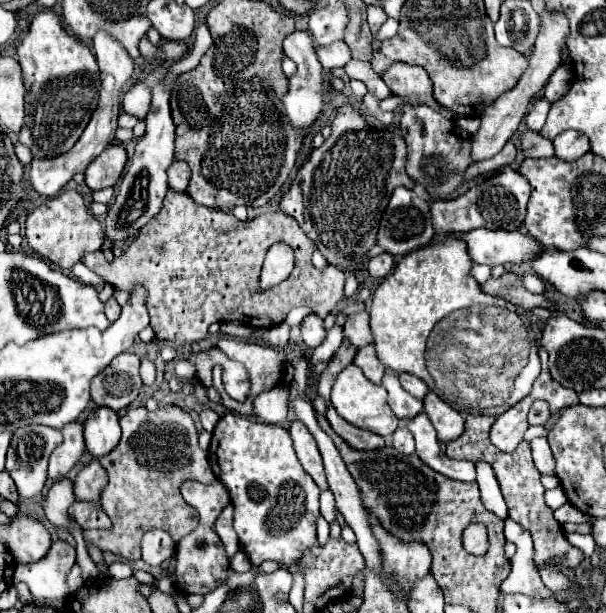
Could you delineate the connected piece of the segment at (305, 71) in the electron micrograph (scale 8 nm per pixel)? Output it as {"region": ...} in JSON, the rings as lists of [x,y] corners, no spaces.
{"region":[[[294,32],[284,40],[284,54],[296,62],[298,72],[290,78],[290,90],[282,98],[282,106],[286,116],[290,118],[292,126],[296,128],[308,128],[316,116],[320,114],[324,100],[322,100],[322,66],[316,56],[316,44],[308,32]]]}

